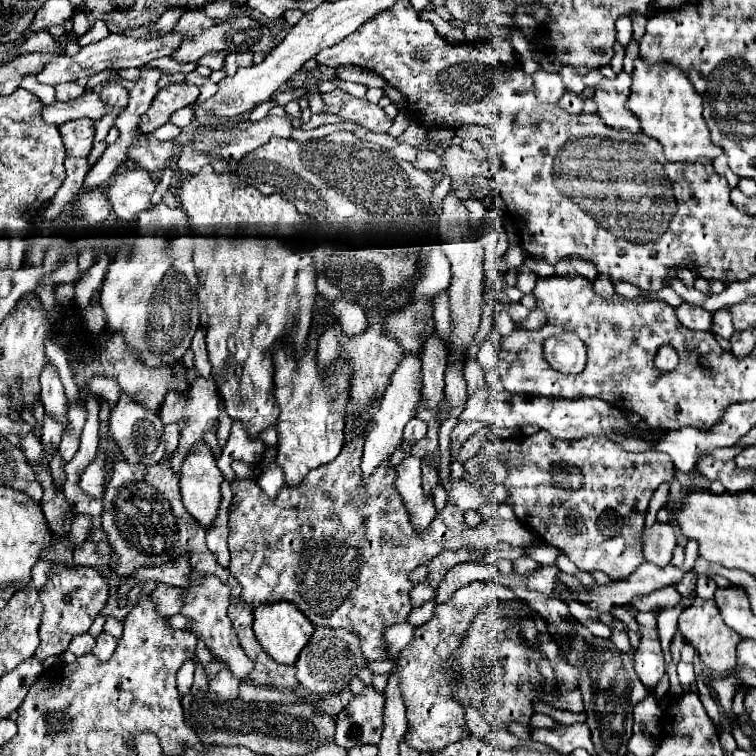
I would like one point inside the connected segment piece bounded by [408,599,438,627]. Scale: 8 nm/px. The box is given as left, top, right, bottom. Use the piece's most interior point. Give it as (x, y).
(419, 616)

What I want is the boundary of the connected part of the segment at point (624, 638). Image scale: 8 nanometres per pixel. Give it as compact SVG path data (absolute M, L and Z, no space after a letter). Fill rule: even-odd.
M614 629L612 635L610 635L610 641L612 641L620 651L628 651L628 653L632 653L630 643L628 643L628 633L626 633L626 631L618 631L618 629Z

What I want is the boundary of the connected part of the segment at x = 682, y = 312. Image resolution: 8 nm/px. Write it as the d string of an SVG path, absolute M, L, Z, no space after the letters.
M682 303L676 307L676 315L678 315L678 321L684 325L684 327L690 327L690 329L700 329L700 331L710 331L710 325L712 325L712 313L698 307L698 305L692 305L692 303Z

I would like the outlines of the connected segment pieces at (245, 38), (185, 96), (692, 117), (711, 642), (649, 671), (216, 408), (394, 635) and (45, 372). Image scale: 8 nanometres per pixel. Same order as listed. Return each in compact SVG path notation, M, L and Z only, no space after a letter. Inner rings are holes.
M234 15L226 21L220 21L216 25L212 25L210 29L204 29L200 39L192 41L192 43L182 43L174 53L172 53L172 59L180 61L180 63L190 63L190 61L196 61L200 59L202 55L206 53L212 53L212 51L226 51L226 53L238 53L238 51L252 51L252 53L262 53L262 55L268 55L270 51L274 49L274 35L272 35L272 29L268 27L262 27L254 17L250 15Z
M172 83L164 89L158 91L154 97L150 109L140 121L140 133L150 133L164 123L170 121L170 115L178 111L180 107L192 105L198 97L198 87L196 85L186 85L186 83Z
M642 57L634 61L632 71L632 93L626 107L640 117L642 131L662 143L664 153L672 161L688 159L696 161L700 157L714 159L724 151L716 147L710 139L710 131L702 119L702 95L696 93L686 73L680 67L668 63L646 63Z
M694 597L694 603L690 607L686 607L678 617L678 631L696 649L696 653L700 655L702 663L708 669L712 669L716 673L734 671L734 667L736 667L736 645L740 643L740 635L720 619L720 613L718 613L714 599Z
M640 611L636 622L642 629L640 645L634 653L634 669L646 689L652 689L664 675L664 657L660 649L660 639L656 635L656 613Z
M198 375L188 385L186 391L168 391L166 397L164 397L164 403L162 403L160 411L158 411L158 417L162 419L164 425L170 425L170 423L182 425L178 447L174 449L172 459L170 459L172 471L180 473L180 465L182 465L184 457L188 455L188 451L192 449L192 445L198 443L198 441L204 441L204 433L206 431L216 433L216 425L218 425L218 417L220 417L220 397L218 397L214 381L212 379L204 379L204 377Z
M396 623L384 631L384 639L388 643L388 655L390 659L396 659L396 655L412 641L414 627L410 623Z
M48 361L48 363L44 365L44 369L42 369L40 385L42 385L40 395L42 395L44 409L68 427L68 421L66 421L66 395L64 395L64 387L62 387L62 383L60 383L60 377L58 377L56 367L54 367L50 361Z

